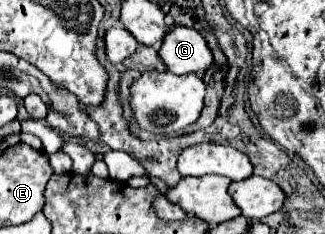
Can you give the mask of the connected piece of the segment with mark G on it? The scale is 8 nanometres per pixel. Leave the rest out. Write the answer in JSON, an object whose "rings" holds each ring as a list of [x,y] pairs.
{"rings":[[[175,26],[163,40],[159,56],[175,74],[205,72],[213,64],[213,54],[205,38],[187,26]]]}

